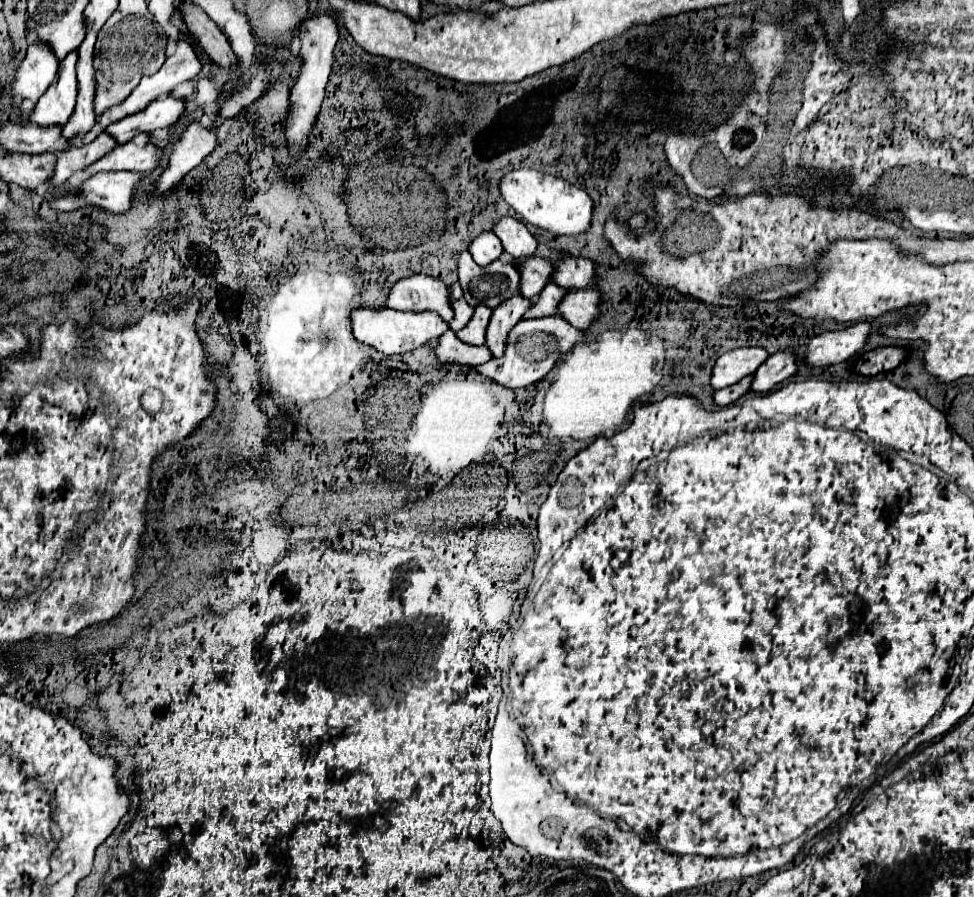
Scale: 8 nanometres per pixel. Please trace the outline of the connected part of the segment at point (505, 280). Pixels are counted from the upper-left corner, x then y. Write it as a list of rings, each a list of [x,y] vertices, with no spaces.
[[[468,252],[458,254],[458,282],[462,286],[464,300],[470,306],[484,304],[488,308],[494,308],[494,306],[498,306],[498,302],[518,294],[518,270],[514,264],[502,264],[500,260],[496,260],[482,268],[472,260],[472,256]]]

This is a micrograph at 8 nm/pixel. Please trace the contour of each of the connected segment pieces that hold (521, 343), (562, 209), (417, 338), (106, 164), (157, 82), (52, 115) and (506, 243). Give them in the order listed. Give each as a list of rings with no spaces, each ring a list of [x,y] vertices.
[[[558,316],[520,320],[508,332],[502,358],[480,364],[474,368],[474,372],[482,374],[506,388],[524,388],[524,386],[530,386],[530,384],[542,380],[552,370],[558,356],[566,354],[566,350],[570,350],[576,342],[582,342],[582,340],[584,340],[584,334],[580,330],[574,330],[568,322],[562,322],[562,318],[558,318]]]
[[[518,168],[504,174],[498,188],[504,202],[508,202],[528,224],[544,228],[552,234],[580,234],[590,228],[594,208],[592,198],[582,188],[576,188],[558,176],[542,174],[532,168]]]
[[[356,308],[350,314],[352,320],[352,332],[354,338],[366,346],[376,348],[382,354],[402,354],[408,350],[414,350],[418,346],[428,344],[430,340],[440,338],[446,330],[448,324],[438,318],[434,312],[398,312],[398,310],[388,310],[388,308]]]
[[[126,142],[122,146],[116,146],[108,154],[104,154],[98,162],[86,168],[86,174],[98,174],[98,172],[152,172],[160,166],[160,158],[156,156],[156,148],[152,144],[138,146],[134,142]]]
[[[184,40],[184,42],[178,42],[178,46],[176,46],[176,52],[162,64],[162,68],[156,72],[156,76],[144,76],[142,78],[142,82],[132,90],[132,94],[122,102],[122,104],[118,104],[118,106],[112,106],[112,108],[108,108],[108,110],[104,110],[98,118],[96,118],[96,124],[94,124],[94,128],[88,132],[88,134],[84,134],[82,136],[82,144],[88,144],[88,142],[92,142],[98,134],[102,134],[102,130],[110,124],[110,122],[118,122],[118,118],[126,118],[126,116],[130,116],[130,114],[136,114],[138,110],[142,110],[142,106],[148,106],[154,98],[160,98],[160,96],[168,96],[178,84],[182,84],[182,82],[186,82],[186,80],[192,80],[198,72],[200,72],[200,68],[202,68],[202,64],[200,64],[200,60],[198,60],[198,56],[196,56],[196,52],[194,52],[194,46],[188,42],[188,40]]]
[[[76,52],[66,56],[60,66],[56,80],[52,86],[42,94],[34,110],[30,112],[28,120],[38,126],[58,126],[66,124],[70,114],[74,112],[74,102],[78,94],[78,82],[76,82]]]
[[[504,216],[500,218],[492,232],[500,238],[504,252],[512,254],[516,260],[524,260],[530,258],[536,250],[536,238],[528,232],[528,228],[524,226],[524,222]]]

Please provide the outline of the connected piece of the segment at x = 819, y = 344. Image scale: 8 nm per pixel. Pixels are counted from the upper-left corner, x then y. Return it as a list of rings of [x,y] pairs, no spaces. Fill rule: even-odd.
[[[858,322],[850,328],[836,332],[822,332],[810,340],[804,354],[804,362],[810,368],[822,368],[846,362],[866,344],[868,334],[870,334],[868,322]]]

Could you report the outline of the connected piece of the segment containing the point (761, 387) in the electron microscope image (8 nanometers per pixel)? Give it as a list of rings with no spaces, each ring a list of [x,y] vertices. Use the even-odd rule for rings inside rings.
[[[780,350],[772,354],[760,368],[758,374],[754,374],[754,380],[750,384],[750,390],[756,394],[770,392],[776,384],[784,382],[796,372],[796,360],[790,350]]]

